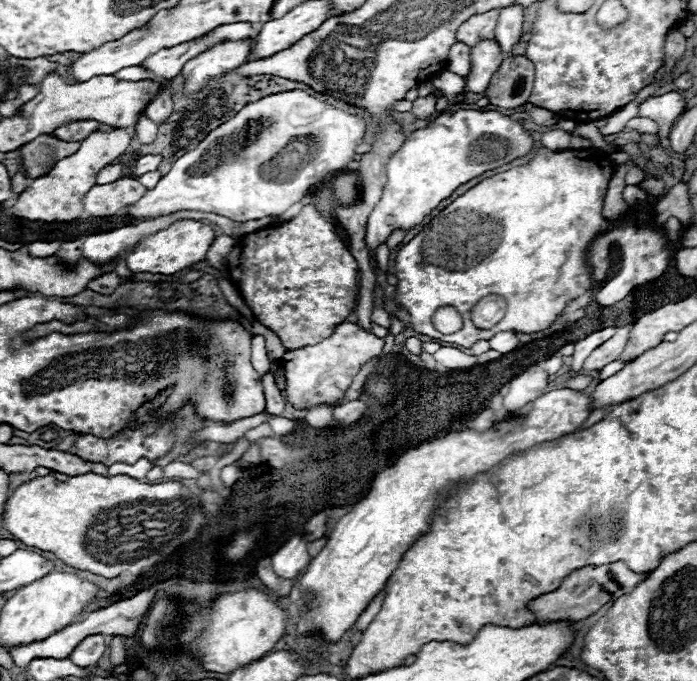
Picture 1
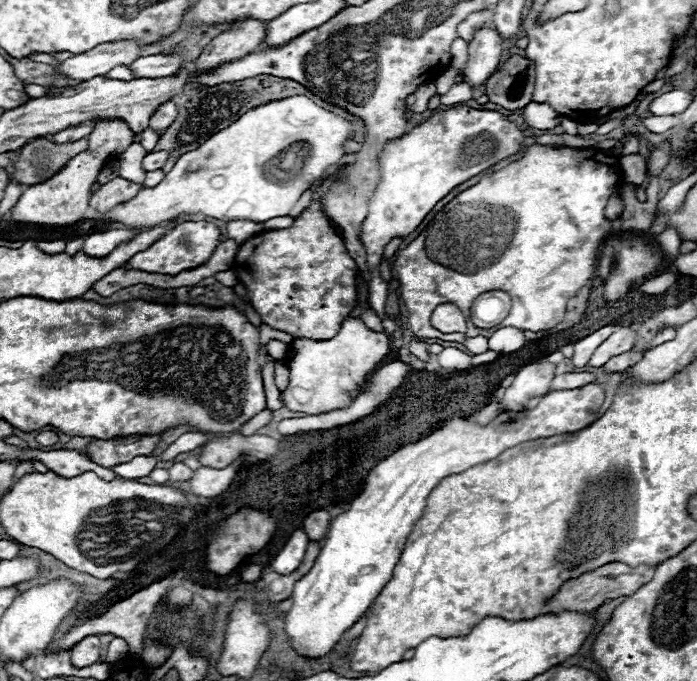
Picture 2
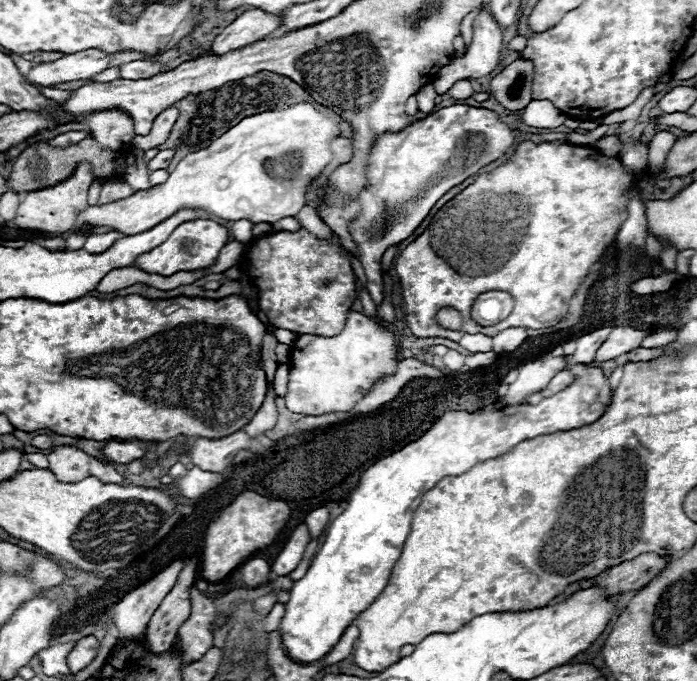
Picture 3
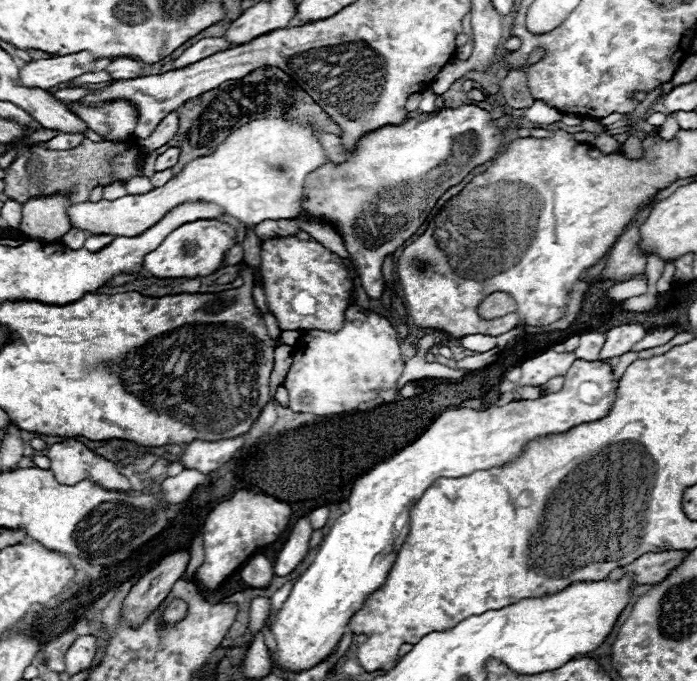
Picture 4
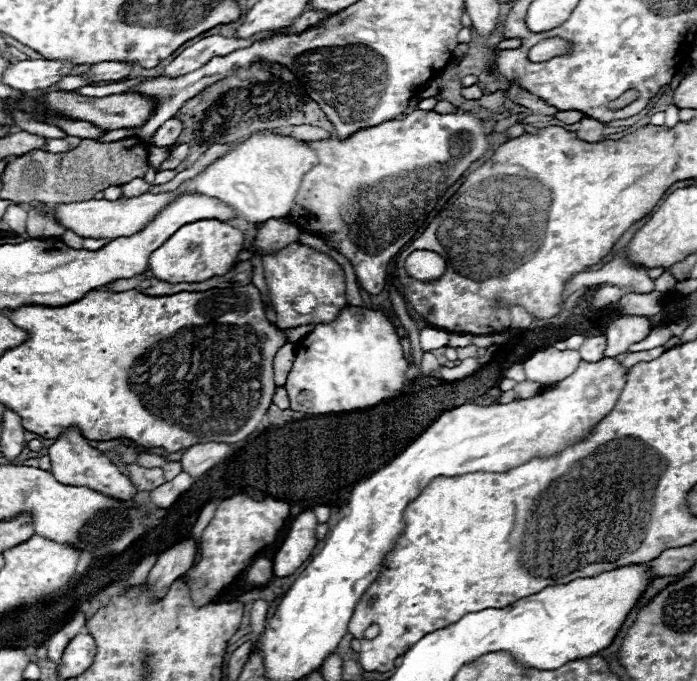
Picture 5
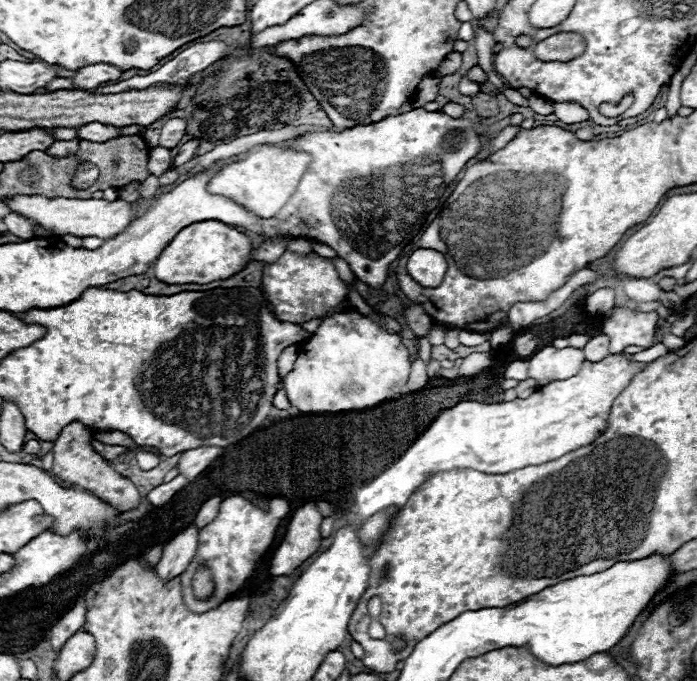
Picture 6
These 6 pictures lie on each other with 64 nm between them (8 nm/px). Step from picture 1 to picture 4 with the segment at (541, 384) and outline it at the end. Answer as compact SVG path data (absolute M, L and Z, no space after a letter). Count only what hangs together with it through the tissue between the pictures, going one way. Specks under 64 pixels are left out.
M552 350L540 354L540 356L532 358L532 360L526 360L520 366L522 368L522 378L514 384L514 392L518 392L524 386L542 386L550 378L566 374L574 360L576 360L576 356L572 352L556 354Z

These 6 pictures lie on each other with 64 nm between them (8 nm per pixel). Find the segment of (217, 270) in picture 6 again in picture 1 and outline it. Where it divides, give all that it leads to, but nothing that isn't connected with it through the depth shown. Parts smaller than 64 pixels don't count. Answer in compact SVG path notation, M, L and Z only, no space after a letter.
M178 220L168 228L140 238L140 242L128 252L126 266L132 272L152 272L152 274L174 274L206 258L208 246L214 240L214 230L198 220Z

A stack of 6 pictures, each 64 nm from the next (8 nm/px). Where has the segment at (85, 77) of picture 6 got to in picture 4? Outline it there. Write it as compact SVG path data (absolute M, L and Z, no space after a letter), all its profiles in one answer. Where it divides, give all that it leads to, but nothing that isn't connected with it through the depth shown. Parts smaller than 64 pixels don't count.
M120 58L120 60L114 60L106 72L110 72L110 76L114 80L130 80L130 78L138 78L142 76L142 64L138 60L128 60L128 58Z

